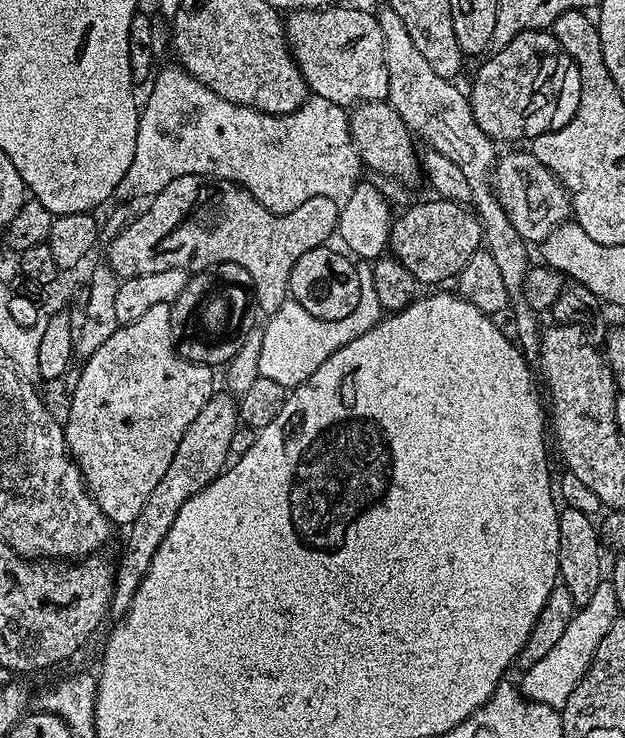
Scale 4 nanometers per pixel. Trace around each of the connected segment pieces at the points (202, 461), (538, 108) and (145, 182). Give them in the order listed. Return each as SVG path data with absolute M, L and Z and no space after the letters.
M213 395L198 414L198 418L194 418L170 462L170 470L164 475L162 482L154 486L154 494L150 494L142 514L138 514L136 521L130 525L129 532L132 533L128 536L128 554L116 575L111 606L113 613L123 614L131 607L132 597L144 575L150 570L163 539L170 534L170 528L174 526L179 511L190 502L190 498L194 498L194 494L198 494L207 484L218 479L229 463L228 451L238 427L238 404L237 401L236 404L232 401L235 399L231 395L223 395Z
M535 28L518 34L509 44L497 47L484 62L470 91L472 113L481 130L496 142L531 142L543 132L553 131L557 123L556 95L568 76L568 64L570 68L568 51L558 42L555 31Z
M173 66L173 68L164 68L159 72L160 69L155 73L154 81L156 80L156 85L153 86L152 93L148 96L148 101L143 101L142 104L134 162L130 162L130 170L126 170L126 174L122 178L118 189L119 195L151 198L156 193L161 192L170 182L174 182L174 178L182 178L183 176L215 176L222 180L230 180L234 184L241 184L241 186L248 189L248 193L251 196L258 198L258 202L262 202L262 206L266 206L272 212L282 213L293 212L298 206L302 206L302 202L306 202L315 196L328 196L337 202L344 202L355 190L358 181L361 179L360 168L362 169L362 161L360 151L357 150L356 143L352 141L350 116L344 106L312 94L309 95L303 106L298 110L294 110L285 116L271 116L269 112L260 112L256 108L247 108L245 104L235 104L226 98L222 98L217 92L206 87L202 81L189 74L185 68Z

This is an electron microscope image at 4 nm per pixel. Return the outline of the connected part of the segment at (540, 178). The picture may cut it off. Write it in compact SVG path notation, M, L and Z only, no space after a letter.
M531 151L512 152L509 156L501 155L496 161L494 169L494 191L496 199L500 201L502 207L506 210L510 222L525 242L542 242L560 224L565 223L570 216L570 193L567 188L561 184L559 177L553 174L538 158L532 155Z

